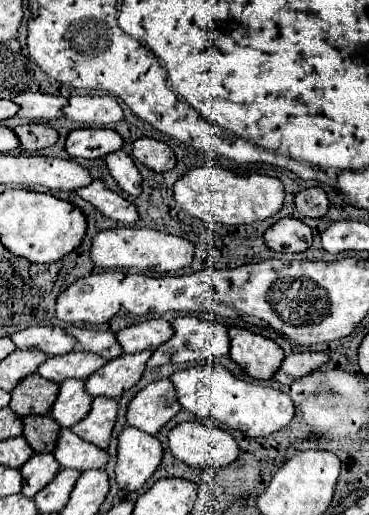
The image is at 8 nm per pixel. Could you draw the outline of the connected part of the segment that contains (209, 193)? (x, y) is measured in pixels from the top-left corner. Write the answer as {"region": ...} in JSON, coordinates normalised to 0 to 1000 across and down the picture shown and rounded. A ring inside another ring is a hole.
{"region":[[[542,322],[509,330],[472,357],[472,388],[526,423],[591,435],[683,435],[743,419],[770,396],[770,357],[715,338],[634,342],[602,322]]]}

